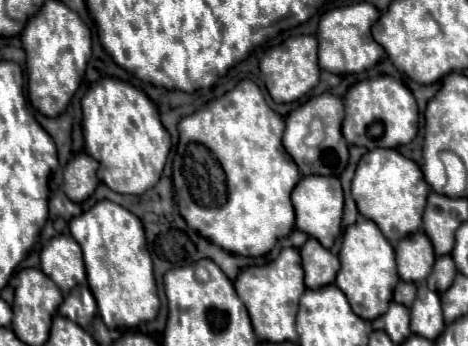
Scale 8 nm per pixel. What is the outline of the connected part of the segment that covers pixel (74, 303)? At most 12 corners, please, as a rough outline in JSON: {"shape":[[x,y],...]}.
{"shape":[[87,285],[72,290],[60,310],[88,328],[97,312]]}

